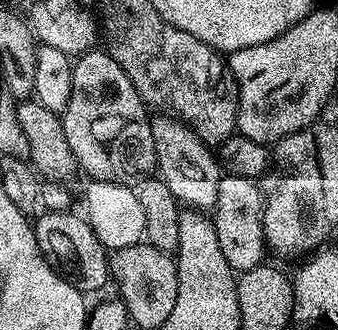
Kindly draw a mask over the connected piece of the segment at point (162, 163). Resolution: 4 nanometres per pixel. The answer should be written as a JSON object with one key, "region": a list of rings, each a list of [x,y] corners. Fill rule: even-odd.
{"region":[[[174,120],[158,121],[155,121],[151,128],[155,140],[157,177],[167,186],[178,204],[198,212],[213,211],[218,185],[224,177],[223,171],[218,171],[219,159],[212,153],[211,147],[194,135],[193,130],[185,128]]]}

